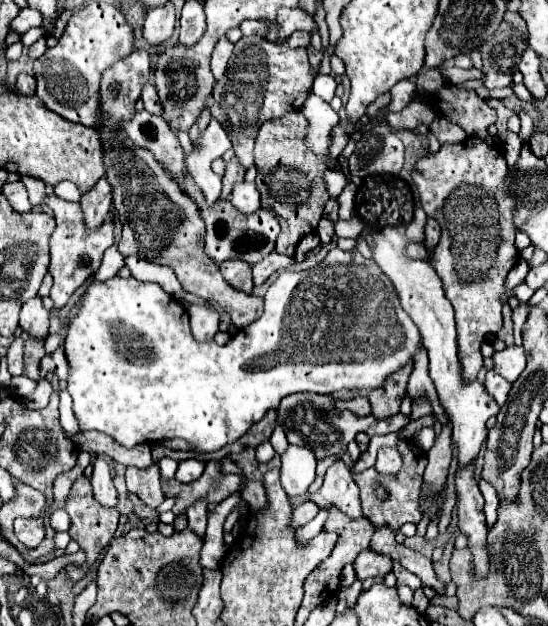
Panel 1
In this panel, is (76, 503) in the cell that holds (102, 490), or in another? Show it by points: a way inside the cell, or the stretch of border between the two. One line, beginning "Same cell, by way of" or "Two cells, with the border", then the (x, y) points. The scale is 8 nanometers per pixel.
Two cells, with the border (90, 479), (92, 493), (96, 501), (99, 501), (100, 505), (108, 509), (117, 507)

